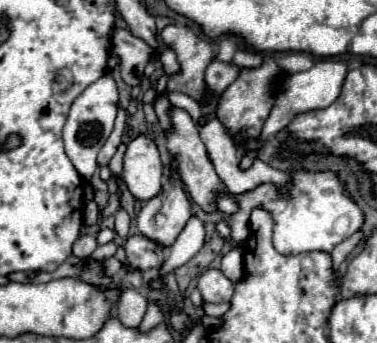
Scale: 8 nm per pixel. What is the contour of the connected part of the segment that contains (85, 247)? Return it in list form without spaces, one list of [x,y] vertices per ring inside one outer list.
[[[82,236],[78,238],[78,242],[74,244],[74,256],[80,256],[80,258],[88,258],[92,256],[92,252],[96,250],[96,238],[94,236]]]

